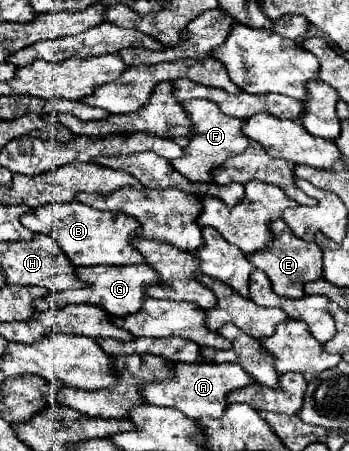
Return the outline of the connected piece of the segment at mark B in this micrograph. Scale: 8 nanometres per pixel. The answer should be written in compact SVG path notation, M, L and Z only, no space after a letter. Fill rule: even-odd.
M72 201L72 203L46 203L38 209L34 209L28 215L22 215L22 225L34 233L44 233L58 243L62 253L72 265L130 265L130 263L144 263L142 255L130 247L130 239L134 239L134 219L128 215L122 215L120 211L98 211L94 207L88 207L84 203Z

